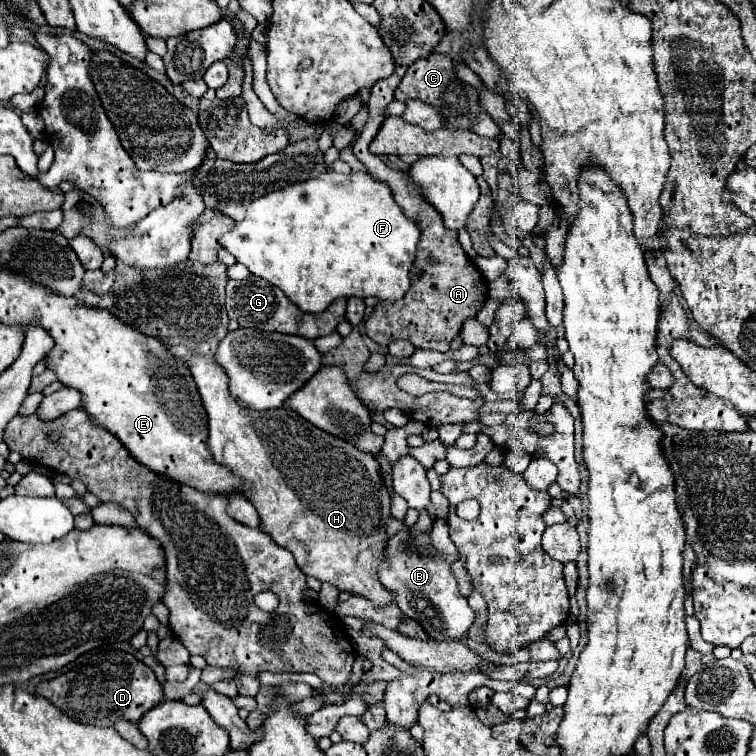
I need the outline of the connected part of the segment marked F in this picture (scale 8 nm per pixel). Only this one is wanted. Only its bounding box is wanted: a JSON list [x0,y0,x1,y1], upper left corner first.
[222,172,420,314]

